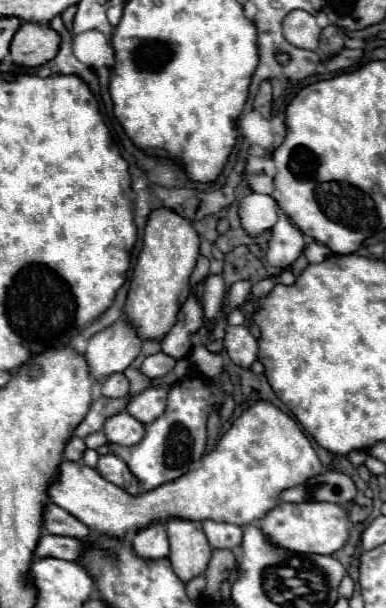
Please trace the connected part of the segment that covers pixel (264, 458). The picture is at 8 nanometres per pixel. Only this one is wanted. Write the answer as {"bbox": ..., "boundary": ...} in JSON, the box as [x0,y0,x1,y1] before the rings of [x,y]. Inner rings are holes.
{"bbox":[47,401,321,539],"boundary":[[[257,401],[221,435],[215,449],[203,457],[199,469],[171,483],[133,497],[103,479],[95,469],[63,459],[57,479],[47,487],[47,497],[91,531],[123,539],[155,519],[167,521],[169,517],[215,519],[243,527],[243,523],[265,517],[277,505],[277,495],[283,489],[303,485],[319,473],[321,461],[297,421],[269,401]]]}

